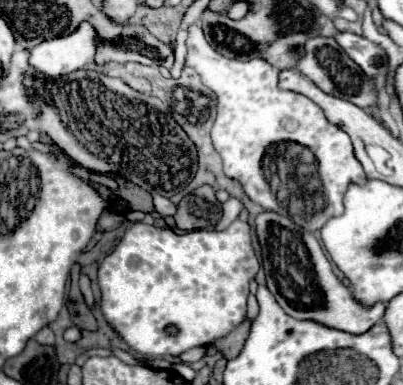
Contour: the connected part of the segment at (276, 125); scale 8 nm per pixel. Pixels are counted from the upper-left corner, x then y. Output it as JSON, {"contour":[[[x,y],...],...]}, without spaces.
{"contour":[[[193,24],[189,28],[187,38],[187,64],[195,68],[201,76],[203,84],[211,88],[217,96],[217,118],[211,128],[211,140],[215,150],[223,158],[223,170],[229,178],[237,180],[243,186],[243,192],[263,206],[265,210],[279,212],[279,202],[271,194],[269,182],[263,174],[263,156],[271,144],[277,142],[297,142],[307,146],[319,164],[319,176],[323,182],[323,196],[325,196],[325,210],[315,216],[315,230],[321,230],[323,224],[339,216],[343,212],[343,196],[351,184],[365,184],[367,176],[361,164],[353,158],[353,146],[349,136],[333,126],[323,110],[303,94],[281,90],[277,86],[277,68],[269,62],[259,62],[253,58],[249,62],[231,60],[221,56],[203,36],[203,30]]]}

